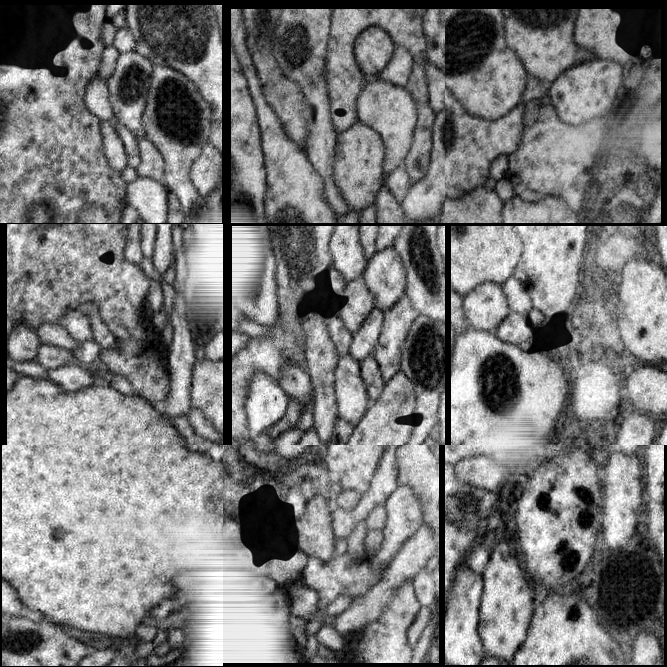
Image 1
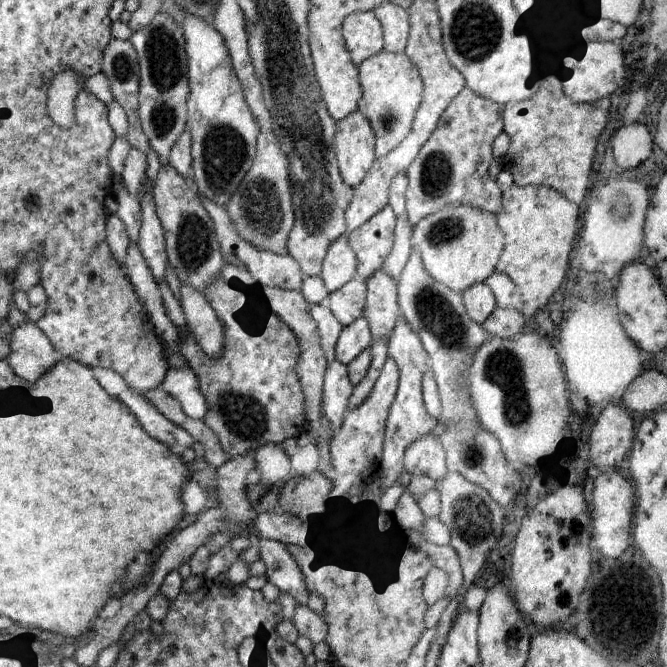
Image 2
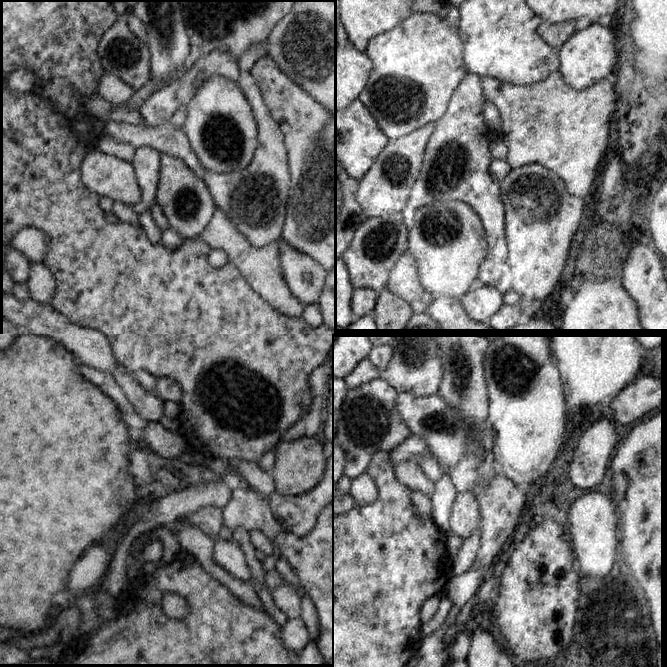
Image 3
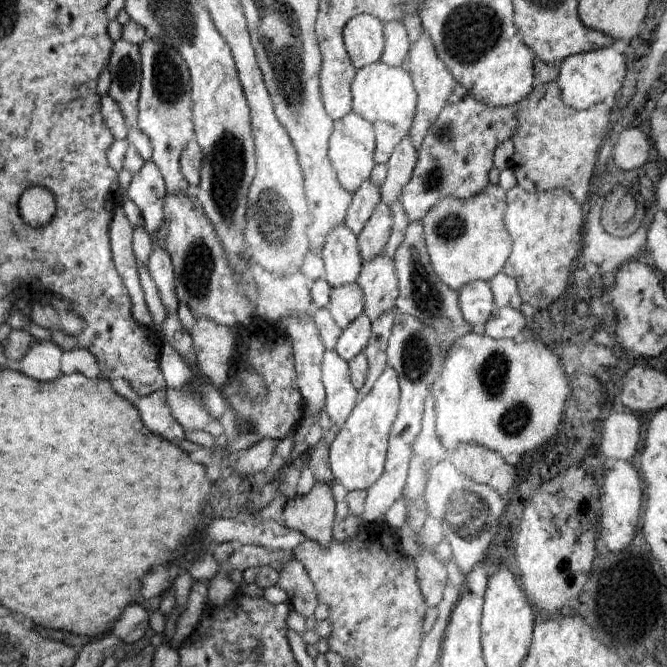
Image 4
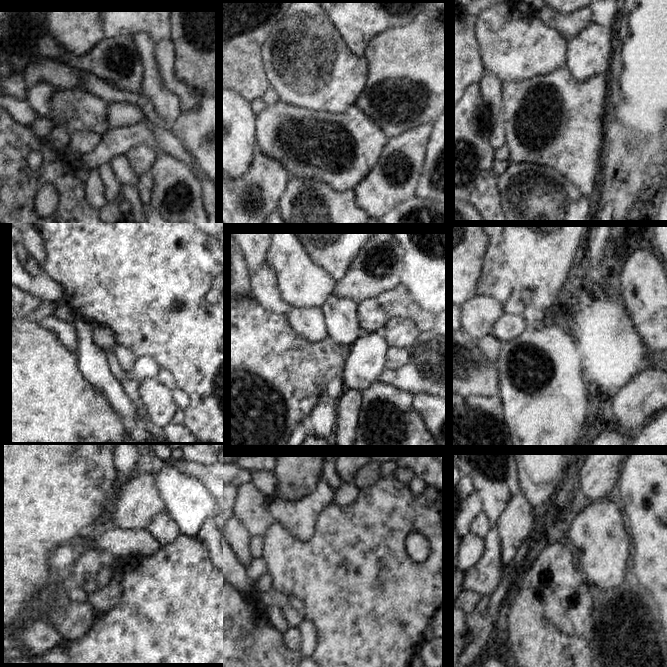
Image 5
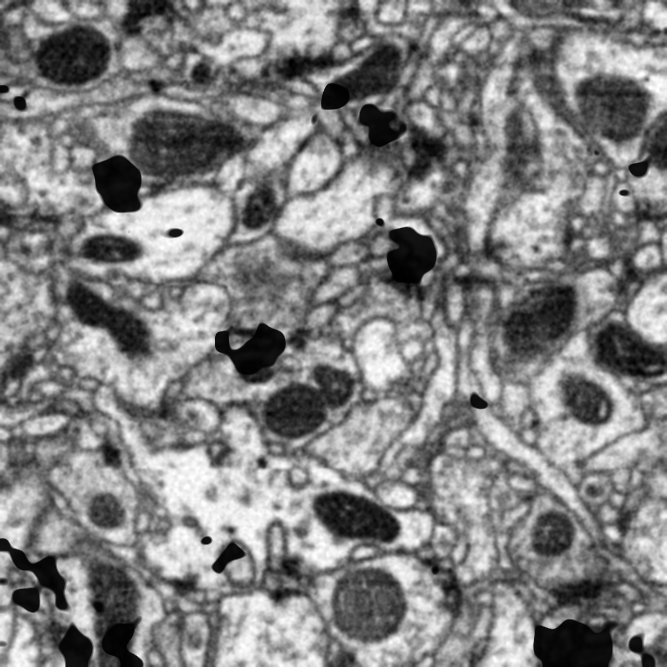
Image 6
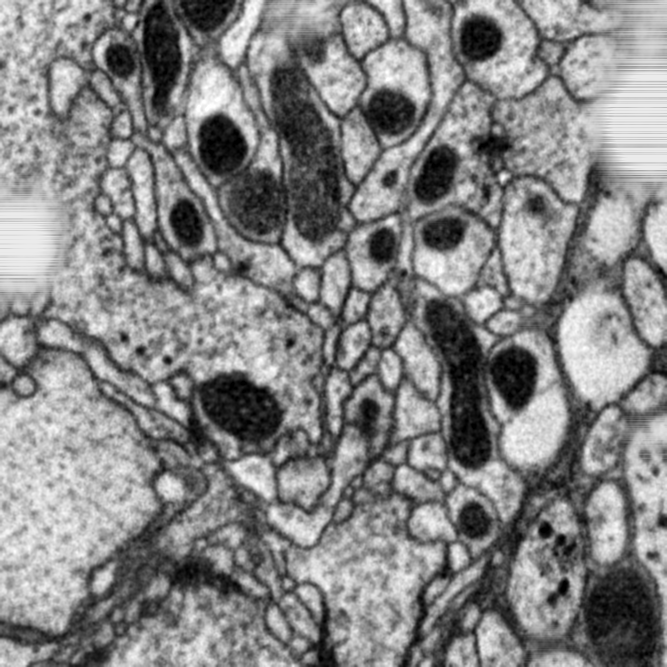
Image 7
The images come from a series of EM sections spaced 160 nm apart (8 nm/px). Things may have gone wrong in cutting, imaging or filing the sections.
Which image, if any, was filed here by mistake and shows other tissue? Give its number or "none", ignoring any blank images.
6

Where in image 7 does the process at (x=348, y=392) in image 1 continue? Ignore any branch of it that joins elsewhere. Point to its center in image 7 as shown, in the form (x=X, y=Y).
(x=337, y=389)

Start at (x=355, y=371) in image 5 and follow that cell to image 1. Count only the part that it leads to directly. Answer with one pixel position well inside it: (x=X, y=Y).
(x=363, y=345)

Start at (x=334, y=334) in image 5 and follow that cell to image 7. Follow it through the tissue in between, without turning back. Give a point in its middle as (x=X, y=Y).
(x=336, y=273)

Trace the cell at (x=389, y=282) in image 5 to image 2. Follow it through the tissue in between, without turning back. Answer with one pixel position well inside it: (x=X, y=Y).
(x=373, y=242)

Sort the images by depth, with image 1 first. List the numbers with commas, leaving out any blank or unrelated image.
1, 4, 2, 7, 3, 5

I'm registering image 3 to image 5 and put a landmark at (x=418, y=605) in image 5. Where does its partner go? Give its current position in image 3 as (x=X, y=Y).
(x=415, y=596)

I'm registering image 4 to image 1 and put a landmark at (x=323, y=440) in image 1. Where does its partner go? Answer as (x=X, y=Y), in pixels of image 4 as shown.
(x=314, y=437)

